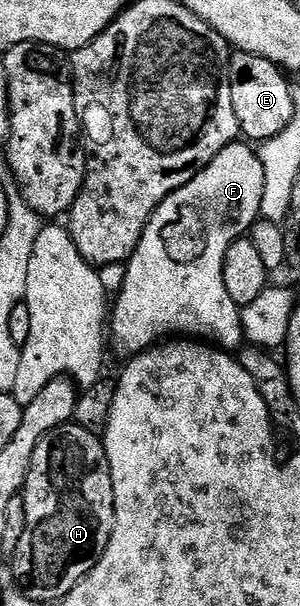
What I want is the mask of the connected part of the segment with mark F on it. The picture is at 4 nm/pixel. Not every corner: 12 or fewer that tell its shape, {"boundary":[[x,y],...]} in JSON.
{"boundary":[[230,143],[161,201],[125,264],[109,339],[244,346],[225,253],[265,169]]}

